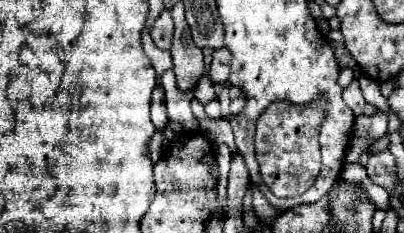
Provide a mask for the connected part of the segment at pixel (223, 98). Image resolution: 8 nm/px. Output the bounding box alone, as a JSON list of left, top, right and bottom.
[217,81,232,120]

